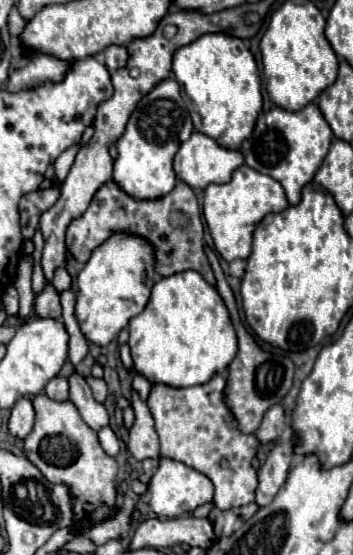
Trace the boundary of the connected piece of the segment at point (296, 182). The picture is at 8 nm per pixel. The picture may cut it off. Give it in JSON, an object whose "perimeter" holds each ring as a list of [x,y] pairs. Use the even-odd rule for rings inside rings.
{"perimeter":[[[307,104],[303,110],[297,112],[289,112],[275,106],[265,114],[265,130],[257,138],[247,140],[241,146],[241,150],[245,154],[245,162],[251,168],[281,182],[287,200],[293,206],[301,198],[301,188],[313,180],[317,168],[321,166],[331,146],[331,140],[333,140],[333,132],[325,122],[317,104]]]}

